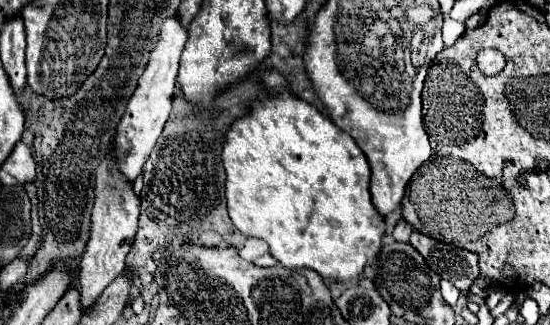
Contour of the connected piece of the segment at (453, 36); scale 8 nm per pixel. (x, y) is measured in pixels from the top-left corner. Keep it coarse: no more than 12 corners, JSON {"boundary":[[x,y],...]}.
{"boundary":[[443,22],[443,42],[453,46],[465,32],[463,22]]}

